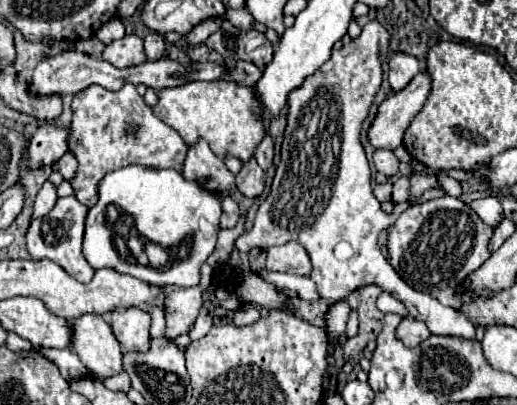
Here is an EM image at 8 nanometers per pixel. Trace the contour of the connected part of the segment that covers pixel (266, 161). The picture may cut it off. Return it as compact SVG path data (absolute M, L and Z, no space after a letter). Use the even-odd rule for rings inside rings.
M264 136L264 140L258 144L256 148L256 154L254 154L258 166L262 170L268 170L272 166L272 158L274 158L274 142L270 136Z

